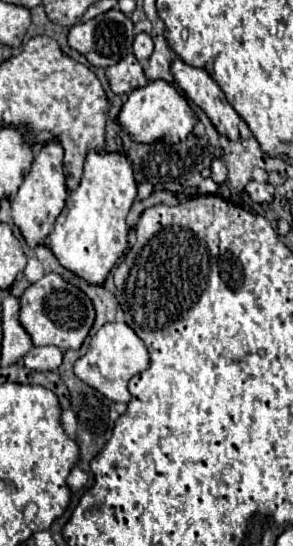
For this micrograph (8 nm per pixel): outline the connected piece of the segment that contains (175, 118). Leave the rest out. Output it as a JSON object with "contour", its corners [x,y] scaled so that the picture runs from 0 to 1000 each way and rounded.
{"contour":[[[549,145],[515,148],[481,163],[461,163],[440,174],[440,181],[420,189],[399,211],[399,222],[461,262],[529,262],[529,258],[611,262],[659,240],[672,225],[631,178],[618,178],[570,148],[549,148]]]}

